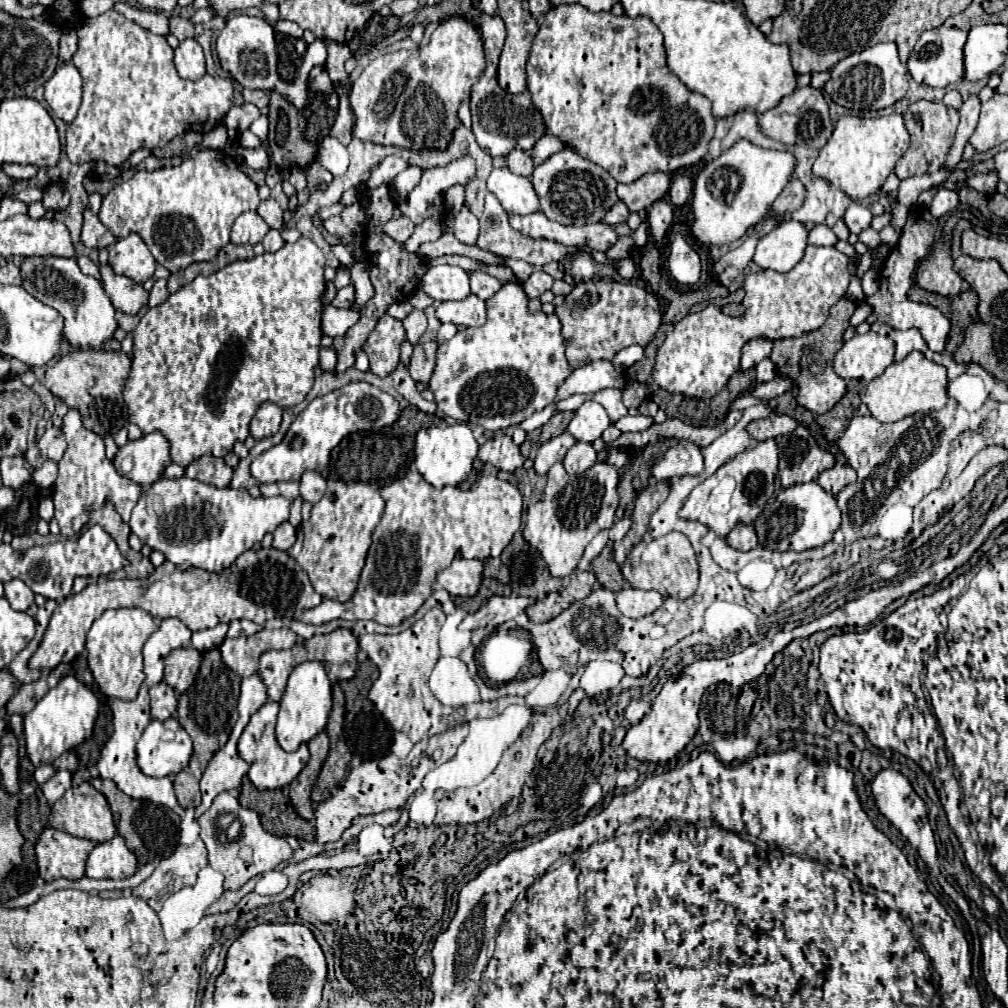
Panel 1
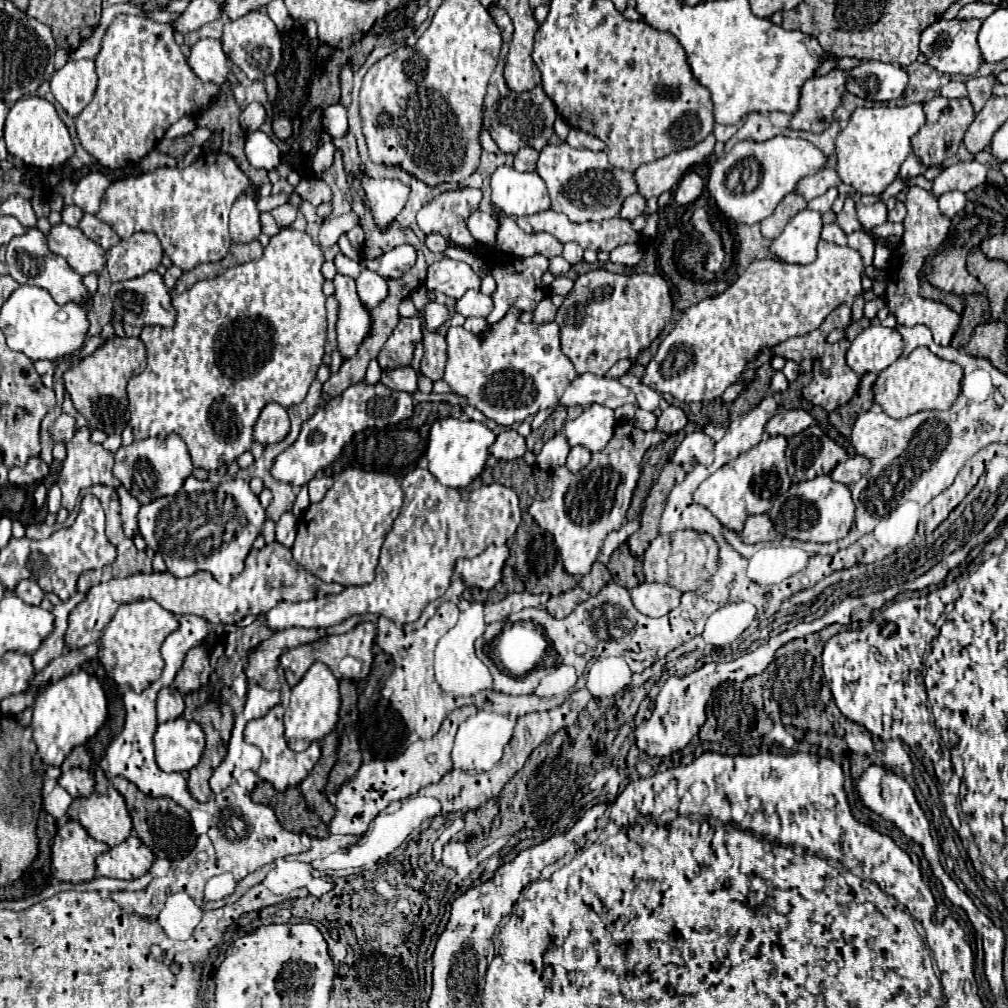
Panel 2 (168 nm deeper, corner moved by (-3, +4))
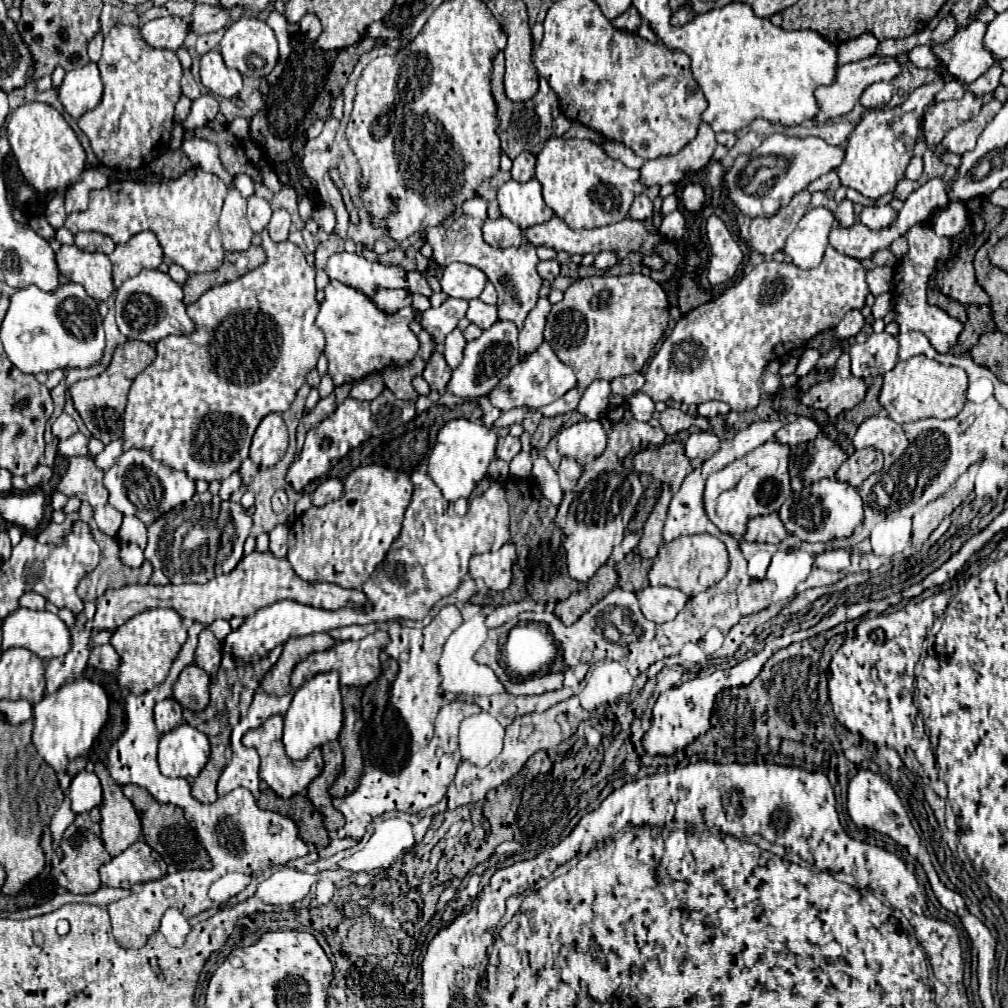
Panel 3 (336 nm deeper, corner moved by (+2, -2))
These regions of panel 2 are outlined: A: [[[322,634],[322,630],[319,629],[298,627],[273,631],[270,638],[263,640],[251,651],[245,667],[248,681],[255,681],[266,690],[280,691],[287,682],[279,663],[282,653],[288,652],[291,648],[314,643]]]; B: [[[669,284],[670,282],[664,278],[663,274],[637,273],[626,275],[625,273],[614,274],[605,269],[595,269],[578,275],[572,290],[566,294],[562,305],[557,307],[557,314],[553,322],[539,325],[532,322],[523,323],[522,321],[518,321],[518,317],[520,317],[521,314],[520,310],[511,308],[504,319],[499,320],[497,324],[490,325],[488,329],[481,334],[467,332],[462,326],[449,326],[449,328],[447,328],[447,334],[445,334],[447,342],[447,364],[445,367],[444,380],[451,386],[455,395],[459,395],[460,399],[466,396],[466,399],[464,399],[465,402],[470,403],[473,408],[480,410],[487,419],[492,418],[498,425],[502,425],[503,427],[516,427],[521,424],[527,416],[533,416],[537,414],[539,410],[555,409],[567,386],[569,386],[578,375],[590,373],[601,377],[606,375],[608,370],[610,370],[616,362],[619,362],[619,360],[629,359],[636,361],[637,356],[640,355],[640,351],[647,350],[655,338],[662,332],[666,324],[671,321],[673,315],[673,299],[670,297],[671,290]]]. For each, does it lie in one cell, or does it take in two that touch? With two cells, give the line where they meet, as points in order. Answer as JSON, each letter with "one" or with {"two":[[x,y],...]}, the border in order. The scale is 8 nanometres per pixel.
{"A":"one","B":{"two":[[553,320],[559,327],[561,351],[578,374]]}}

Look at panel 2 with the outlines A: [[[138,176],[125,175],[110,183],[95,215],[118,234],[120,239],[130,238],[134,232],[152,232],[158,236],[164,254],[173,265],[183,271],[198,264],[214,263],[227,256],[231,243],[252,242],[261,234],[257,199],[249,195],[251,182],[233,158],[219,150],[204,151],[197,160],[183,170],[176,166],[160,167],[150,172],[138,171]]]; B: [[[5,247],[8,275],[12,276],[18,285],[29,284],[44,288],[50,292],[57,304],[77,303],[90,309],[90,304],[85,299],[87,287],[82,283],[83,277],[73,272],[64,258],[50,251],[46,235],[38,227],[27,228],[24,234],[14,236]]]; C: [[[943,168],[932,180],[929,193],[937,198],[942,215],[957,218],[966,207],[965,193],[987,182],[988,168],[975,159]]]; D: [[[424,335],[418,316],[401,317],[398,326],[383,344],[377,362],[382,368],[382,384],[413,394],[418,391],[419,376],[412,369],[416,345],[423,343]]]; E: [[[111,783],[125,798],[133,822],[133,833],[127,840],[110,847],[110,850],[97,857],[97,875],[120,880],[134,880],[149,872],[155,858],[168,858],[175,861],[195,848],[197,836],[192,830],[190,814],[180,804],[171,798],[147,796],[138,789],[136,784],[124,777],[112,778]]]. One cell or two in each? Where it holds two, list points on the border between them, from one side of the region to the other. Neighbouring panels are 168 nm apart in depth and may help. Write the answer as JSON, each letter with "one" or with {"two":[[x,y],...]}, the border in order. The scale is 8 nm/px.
{"A":{"two":[[247,194],[243,192],[233,202],[228,212],[228,233],[231,242]]},"B":"one","C":{"two":[[964,193],[959,190],[949,190],[937,198]]},"D":{"two":[[410,366],[385,369],[383,371]]},"E":{"two":[[133,831],[144,843],[155,857]]}}

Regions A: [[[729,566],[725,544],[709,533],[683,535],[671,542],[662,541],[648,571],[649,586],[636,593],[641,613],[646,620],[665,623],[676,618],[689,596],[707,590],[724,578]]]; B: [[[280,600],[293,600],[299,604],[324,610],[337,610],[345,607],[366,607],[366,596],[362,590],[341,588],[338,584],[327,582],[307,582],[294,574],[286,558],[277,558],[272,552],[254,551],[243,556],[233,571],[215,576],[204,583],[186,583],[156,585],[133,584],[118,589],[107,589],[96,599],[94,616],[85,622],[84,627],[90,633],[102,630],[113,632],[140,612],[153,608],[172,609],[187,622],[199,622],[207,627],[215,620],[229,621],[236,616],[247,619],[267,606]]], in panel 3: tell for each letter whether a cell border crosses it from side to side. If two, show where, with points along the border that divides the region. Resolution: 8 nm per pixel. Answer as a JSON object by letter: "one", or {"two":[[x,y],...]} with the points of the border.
{"A":{"two":[[649,585],[668,585],[675,587],[688,596]]},"B":"one"}

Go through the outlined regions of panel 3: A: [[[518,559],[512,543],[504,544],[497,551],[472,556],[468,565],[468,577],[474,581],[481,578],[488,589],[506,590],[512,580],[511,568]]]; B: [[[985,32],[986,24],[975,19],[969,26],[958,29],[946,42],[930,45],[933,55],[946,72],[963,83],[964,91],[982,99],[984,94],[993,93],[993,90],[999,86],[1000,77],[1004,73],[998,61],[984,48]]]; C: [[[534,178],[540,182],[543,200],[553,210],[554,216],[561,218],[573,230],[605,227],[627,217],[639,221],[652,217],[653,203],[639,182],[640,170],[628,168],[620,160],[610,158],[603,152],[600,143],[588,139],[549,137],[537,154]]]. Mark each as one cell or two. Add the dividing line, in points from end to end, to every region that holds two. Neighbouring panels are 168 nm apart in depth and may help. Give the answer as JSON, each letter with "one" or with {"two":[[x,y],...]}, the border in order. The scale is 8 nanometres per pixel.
{"A":"one","B":{"two":[[995,60],[973,81],[963,83]]},"C":{"two":[[644,189],[630,203],[628,216]]}}

